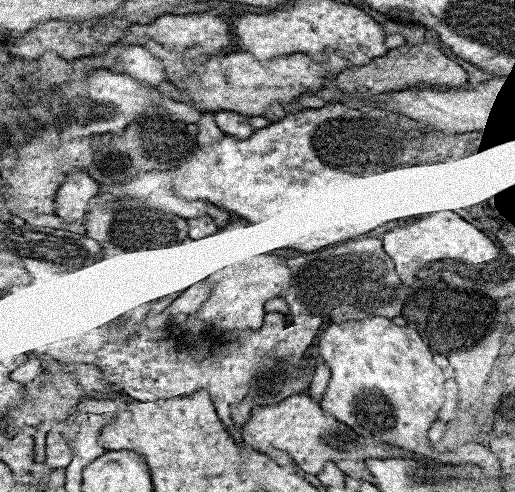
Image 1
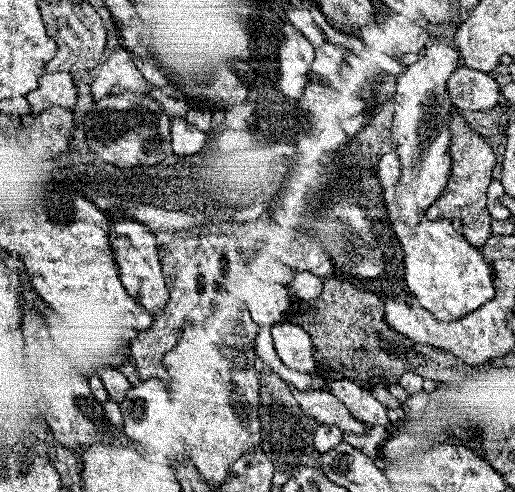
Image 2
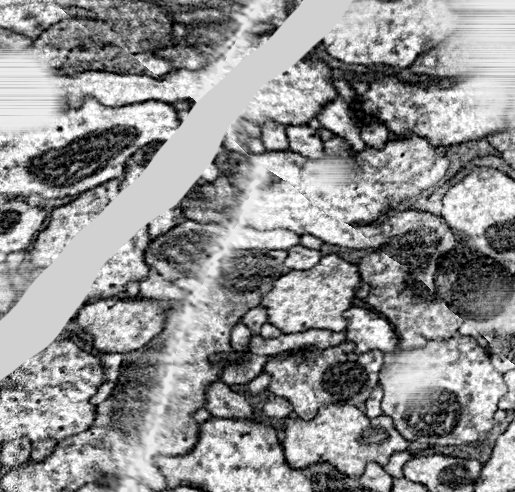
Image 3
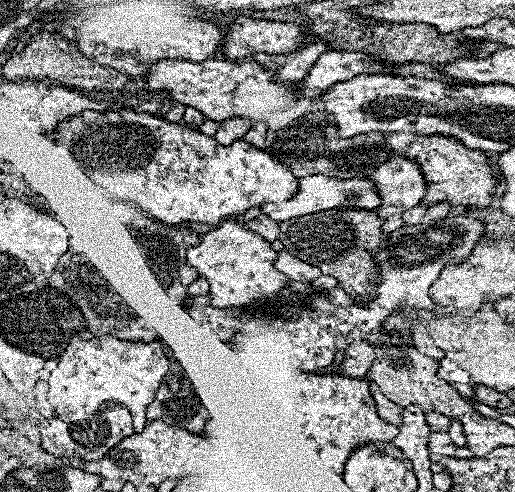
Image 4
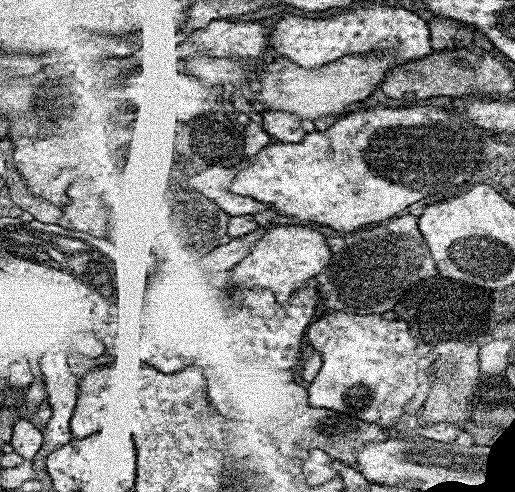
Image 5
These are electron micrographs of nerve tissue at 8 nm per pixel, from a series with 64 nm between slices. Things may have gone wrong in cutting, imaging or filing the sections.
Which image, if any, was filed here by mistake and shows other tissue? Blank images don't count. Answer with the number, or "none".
2

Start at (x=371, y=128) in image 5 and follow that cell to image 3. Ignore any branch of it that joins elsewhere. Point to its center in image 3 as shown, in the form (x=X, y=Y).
(x=332, y=193)

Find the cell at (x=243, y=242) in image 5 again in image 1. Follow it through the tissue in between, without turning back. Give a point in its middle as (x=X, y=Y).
(x=197, y=293)

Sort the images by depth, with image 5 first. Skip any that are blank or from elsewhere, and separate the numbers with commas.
5, 1, 4, 3

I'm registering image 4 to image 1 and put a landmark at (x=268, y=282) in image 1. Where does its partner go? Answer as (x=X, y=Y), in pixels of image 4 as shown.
(x=204, y=263)

